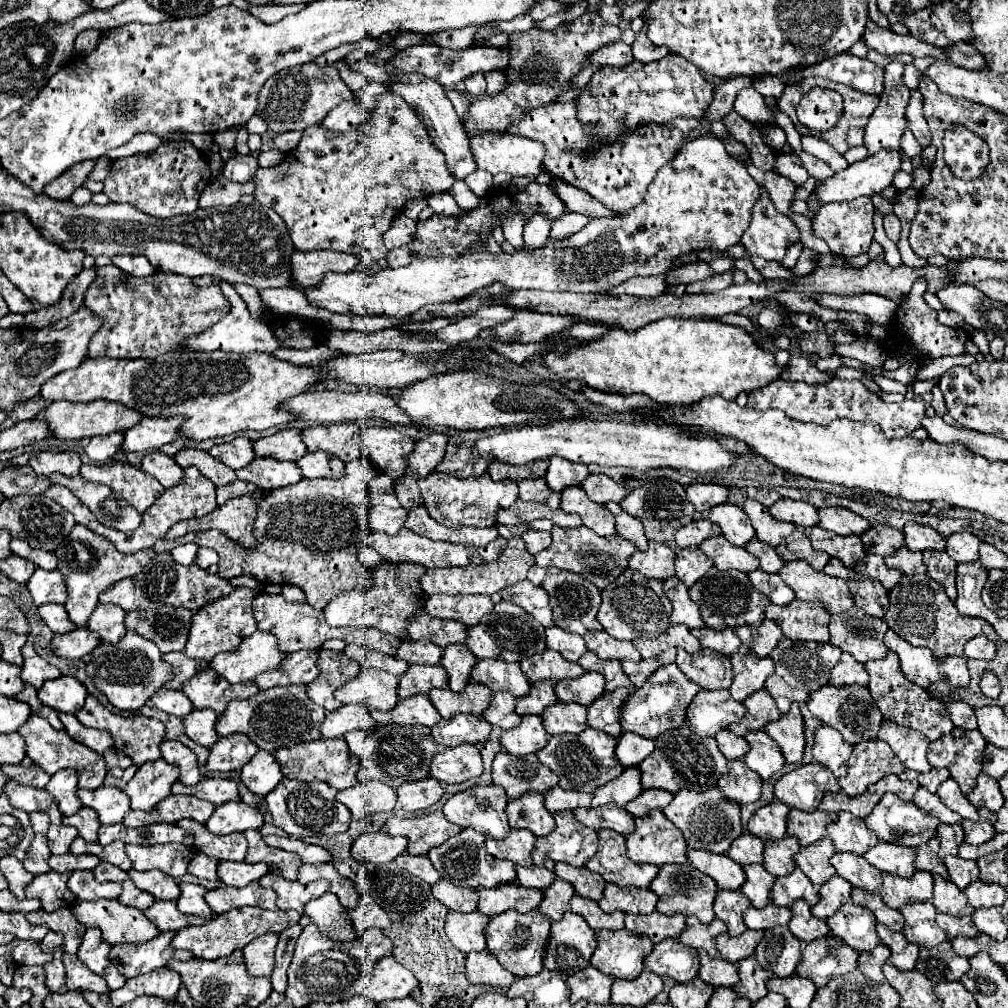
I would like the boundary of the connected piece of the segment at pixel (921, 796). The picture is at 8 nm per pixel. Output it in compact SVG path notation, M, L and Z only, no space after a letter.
M923 786L915 792L913 802L915 802L919 808L923 808L927 814L939 818L943 824L957 824L957 822L963 820L963 818L959 818L959 814L955 814L953 810L949 810L949 808L939 800L937 794L931 794L931 792L929 792L927 788L923 788Z

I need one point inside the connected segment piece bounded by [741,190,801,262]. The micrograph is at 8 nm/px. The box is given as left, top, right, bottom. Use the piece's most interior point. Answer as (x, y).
(771, 233)

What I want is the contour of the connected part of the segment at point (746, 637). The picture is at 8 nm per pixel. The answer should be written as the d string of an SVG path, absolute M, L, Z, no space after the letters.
M763 620L761 626L757 626L757 628L753 628L753 626L735 628L735 634L741 638L741 642L745 646L751 646L751 650L755 650L755 654L759 654L761 658L769 656L771 650L783 638L783 632L771 620Z

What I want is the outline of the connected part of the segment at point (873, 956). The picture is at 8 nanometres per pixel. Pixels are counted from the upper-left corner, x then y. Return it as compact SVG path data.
M879 944L871 952L861 952L861 956L859 956L859 970L867 978L883 984L885 982L885 976L883 976L883 970L881 968L883 968L883 964L887 960L889 960L889 948L885 944Z

